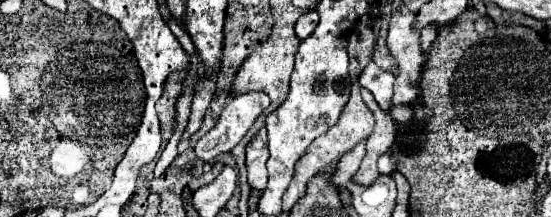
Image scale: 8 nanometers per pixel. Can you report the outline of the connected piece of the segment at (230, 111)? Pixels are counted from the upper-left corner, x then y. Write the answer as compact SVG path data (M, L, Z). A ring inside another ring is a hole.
M246 92L232 96L224 106L218 124L196 142L196 156L204 162L210 162L218 154L230 152L242 140L254 120L262 114L262 110L268 108L268 104L270 98L264 92Z

